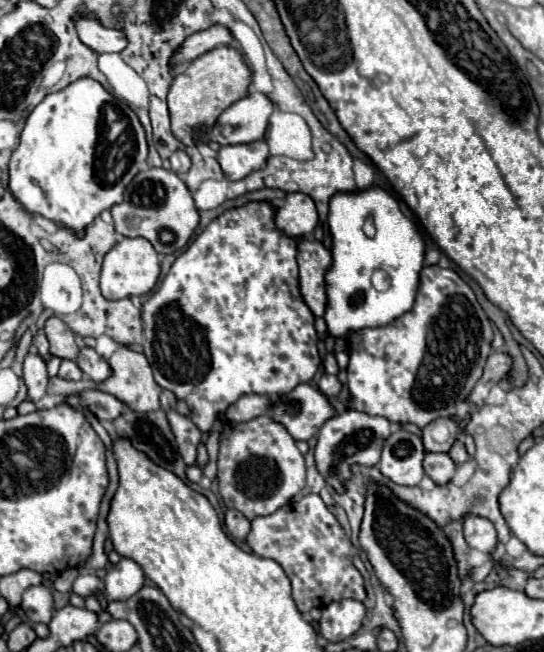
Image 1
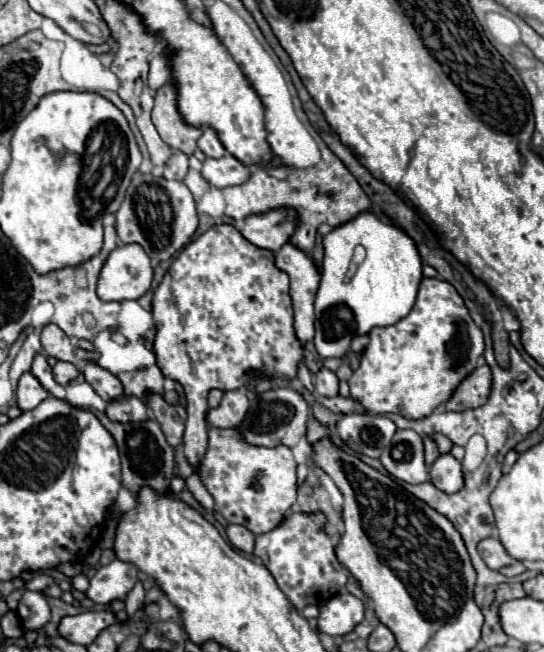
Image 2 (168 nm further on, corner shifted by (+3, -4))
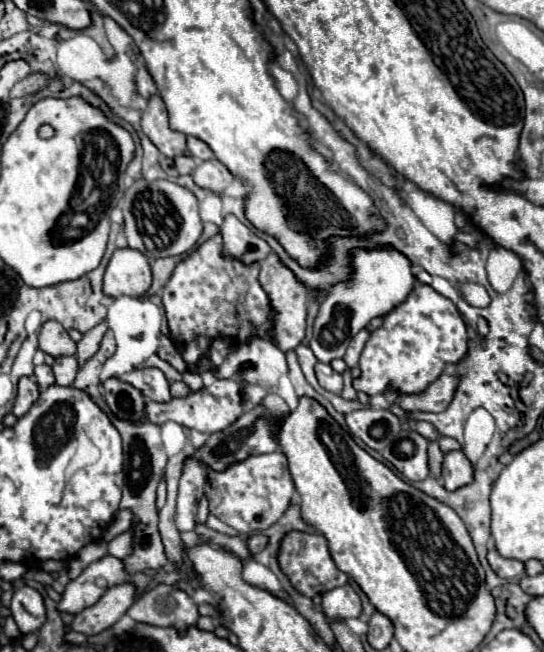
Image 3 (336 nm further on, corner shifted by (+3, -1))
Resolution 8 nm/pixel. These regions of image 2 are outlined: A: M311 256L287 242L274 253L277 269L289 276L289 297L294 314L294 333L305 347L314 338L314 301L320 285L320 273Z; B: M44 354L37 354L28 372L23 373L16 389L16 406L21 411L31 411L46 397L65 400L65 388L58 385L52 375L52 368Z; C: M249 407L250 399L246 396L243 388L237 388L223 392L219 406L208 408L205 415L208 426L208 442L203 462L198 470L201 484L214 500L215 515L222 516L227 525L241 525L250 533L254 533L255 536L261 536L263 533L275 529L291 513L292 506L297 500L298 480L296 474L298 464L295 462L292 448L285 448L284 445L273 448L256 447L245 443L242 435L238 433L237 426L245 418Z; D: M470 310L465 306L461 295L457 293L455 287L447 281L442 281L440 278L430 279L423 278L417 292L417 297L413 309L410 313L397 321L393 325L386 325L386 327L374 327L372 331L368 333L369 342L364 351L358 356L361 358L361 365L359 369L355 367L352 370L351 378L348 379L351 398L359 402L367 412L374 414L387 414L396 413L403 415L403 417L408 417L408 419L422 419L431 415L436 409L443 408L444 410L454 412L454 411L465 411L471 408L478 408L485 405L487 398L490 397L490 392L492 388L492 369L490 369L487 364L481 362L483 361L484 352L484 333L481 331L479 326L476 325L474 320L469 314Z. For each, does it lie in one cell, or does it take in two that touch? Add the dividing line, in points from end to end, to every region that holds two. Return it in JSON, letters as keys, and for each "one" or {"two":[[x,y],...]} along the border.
{"A":"one","B":{"two":[[29,370],[39,383],[50,395]]},"C":{"two":[[208,428],[222,428],[236,428]]},"D":{"two":[[481,362],[453,390],[442,407]]}}

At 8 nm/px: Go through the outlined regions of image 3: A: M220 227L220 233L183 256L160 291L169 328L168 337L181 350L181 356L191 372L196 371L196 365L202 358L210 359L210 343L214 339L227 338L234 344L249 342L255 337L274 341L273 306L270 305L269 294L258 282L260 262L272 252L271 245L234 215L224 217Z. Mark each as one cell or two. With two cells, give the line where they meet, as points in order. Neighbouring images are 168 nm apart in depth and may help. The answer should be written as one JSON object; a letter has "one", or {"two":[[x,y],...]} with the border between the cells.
{"A":{"two":[[220,232],[221,250],[227,256],[238,257],[246,264],[253,261],[259,263]]}}

